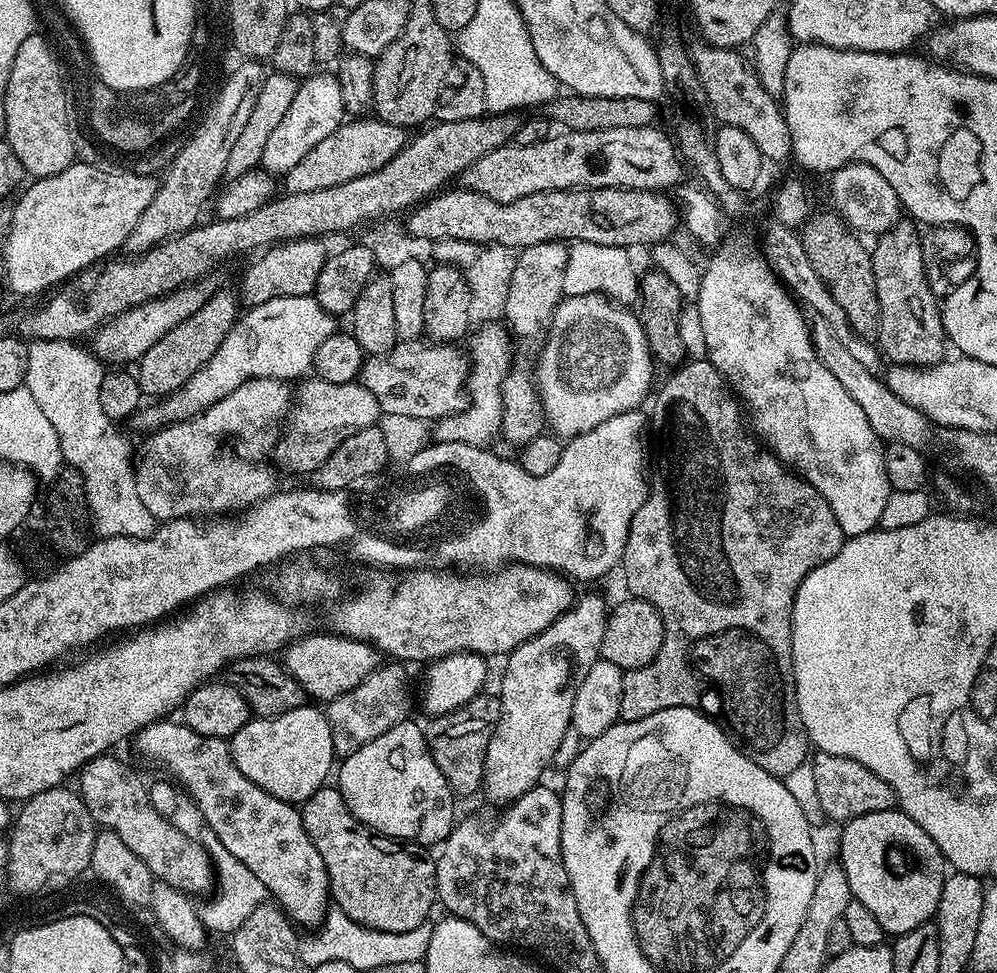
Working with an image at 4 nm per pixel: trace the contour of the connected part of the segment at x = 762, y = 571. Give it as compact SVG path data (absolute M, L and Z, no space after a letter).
M706 358L689 359L675 369L676 372L655 393L656 405L652 408L650 424L656 427L656 465L650 468L650 487L648 497L642 502L630 522L630 534L624 547L624 580L633 597L637 600L650 602L662 614L664 619L664 645L662 650L646 666L625 671L622 686L622 710L620 720L641 720L650 718L650 714L658 714L658 710L671 708L695 708L705 716L715 720L728 737L732 745L746 754L762 770L772 776L786 777L798 766L806 763L810 756L810 741L804 731L802 714L796 701L796 679L792 669L792 611L796 595L802 582L818 566L830 562L838 550L842 550L846 539L842 526L838 526L838 518L834 518L834 510L830 510L830 502L810 486L810 482L795 471L781 464L767 447L761 446L755 439L744 433L746 420L742 415L742 404L734 395L724 375Z

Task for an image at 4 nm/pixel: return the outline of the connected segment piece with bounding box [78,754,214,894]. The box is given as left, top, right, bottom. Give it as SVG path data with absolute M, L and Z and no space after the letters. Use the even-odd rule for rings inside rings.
M115 755L96 756L78 773L80 797L86 802L90 814L101 829L118 834L142 862L150 869L159 883L179 888L185 894L200 892L214 880L212 860L199 839L191 840L180 828L172 825L169 817L158 814L150 806L148 784L128 764L115 760Z

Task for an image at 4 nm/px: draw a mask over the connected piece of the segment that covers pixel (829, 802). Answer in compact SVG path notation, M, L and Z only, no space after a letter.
M817 751L811 757L810 763L814 770L818 799L822 801L822 810L829 821L847 822L862 814L874 814L897 807L898 801L890 782L878 778L878 774L862 766L862 762L854 762L854 758L838 754Z

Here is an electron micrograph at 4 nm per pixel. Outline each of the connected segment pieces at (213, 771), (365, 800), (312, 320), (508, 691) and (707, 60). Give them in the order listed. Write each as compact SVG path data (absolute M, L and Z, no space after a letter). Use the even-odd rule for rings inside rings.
M161 718L156 723L146 726L134 737L136 752L144 760L153 760L156 764L165 764L171 775L182 785L183 791L192 795L200 816L205 820L207 831L212 832L238 862L242 862L262 882L267 895L285 913L292 924L304 930L319 928L330 907L328 875L326 862L322 862L322 854L314 850L314 842L310 842L310 834L306 834L306 826L300 817L301 809L295 804L288 804L282 798L274 798L274 794L266 794L262 786L254 786L232 757L231 743L222 736L203 736L190 730L183 722L172 718Z
M413 722L386 730L338 764L338 787L346 806L373 833L397 842L439 845L457 823L457 797L428 749L426 732Z
M315 295L270 298L270 302L248 308L245 313L237 319L230 334L226 334L222 346L214 350L214 358L210 358L210 362L206 362L206 366L202 366L202 370L198 370L198 374L194 374L194 378L185 382L177 392L163 397L157 408L141 407L134 417L134 424L155 430L179 420L189 420L214 406L214 402L222 402L226 394L234 394L242 382L254 378L299 381L313 371L318 346L322 346L322 342L326 342L326 338L338 328L337 317L326 311Z
M600 596L579 597L542 634L508 653L498 689L502 711L486 752L482 789L499 806L507 806L535 788L548 763L556 760L563 735L572 726L574 694L590 674L590 666L601 659L600 643L609 611Z
M701 42L692 44L690 51L707 107L712 107L717 121L750 134L758 150L762 150L765 161L787 161L792 155L790 126L786 126L781 101L770 95L766 86L762 86L755 67L749 61L747 64L735 48L715 48L712 44Z

